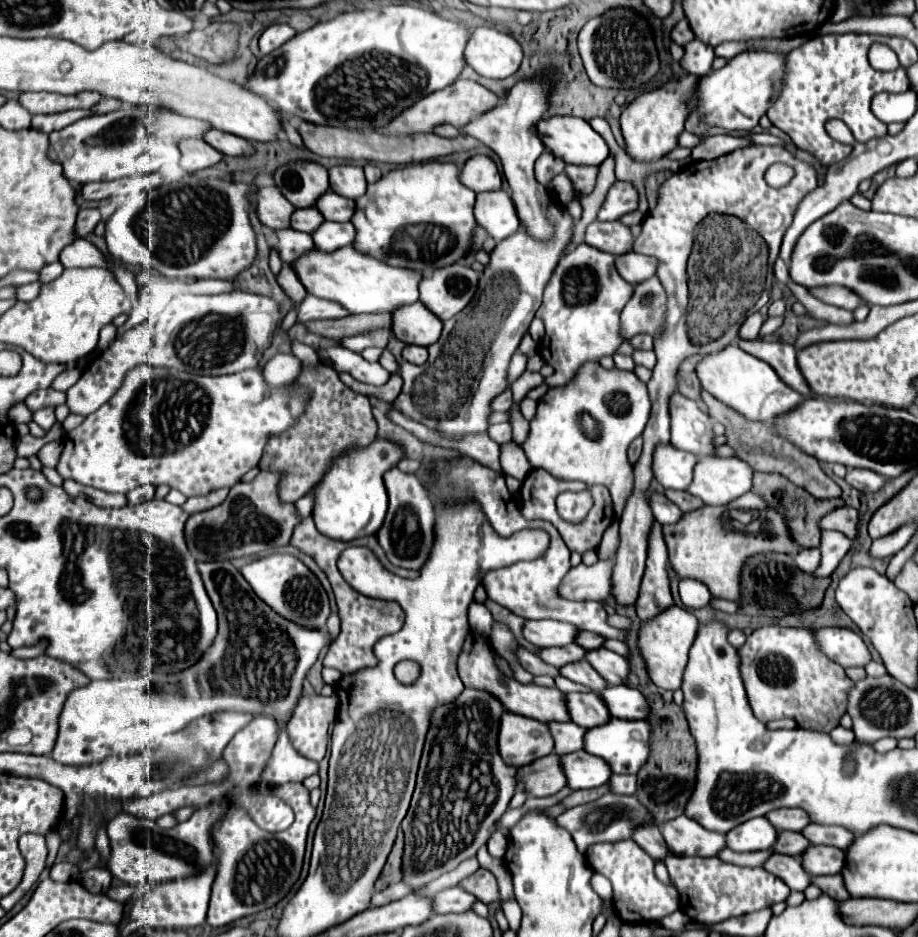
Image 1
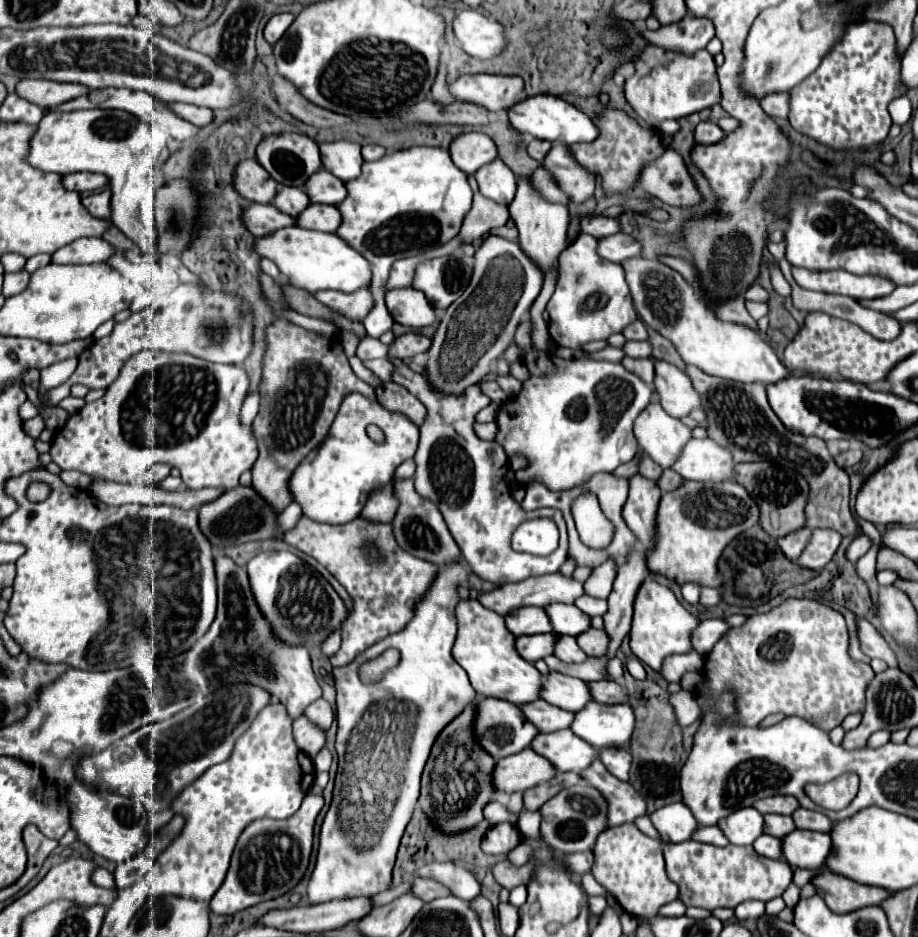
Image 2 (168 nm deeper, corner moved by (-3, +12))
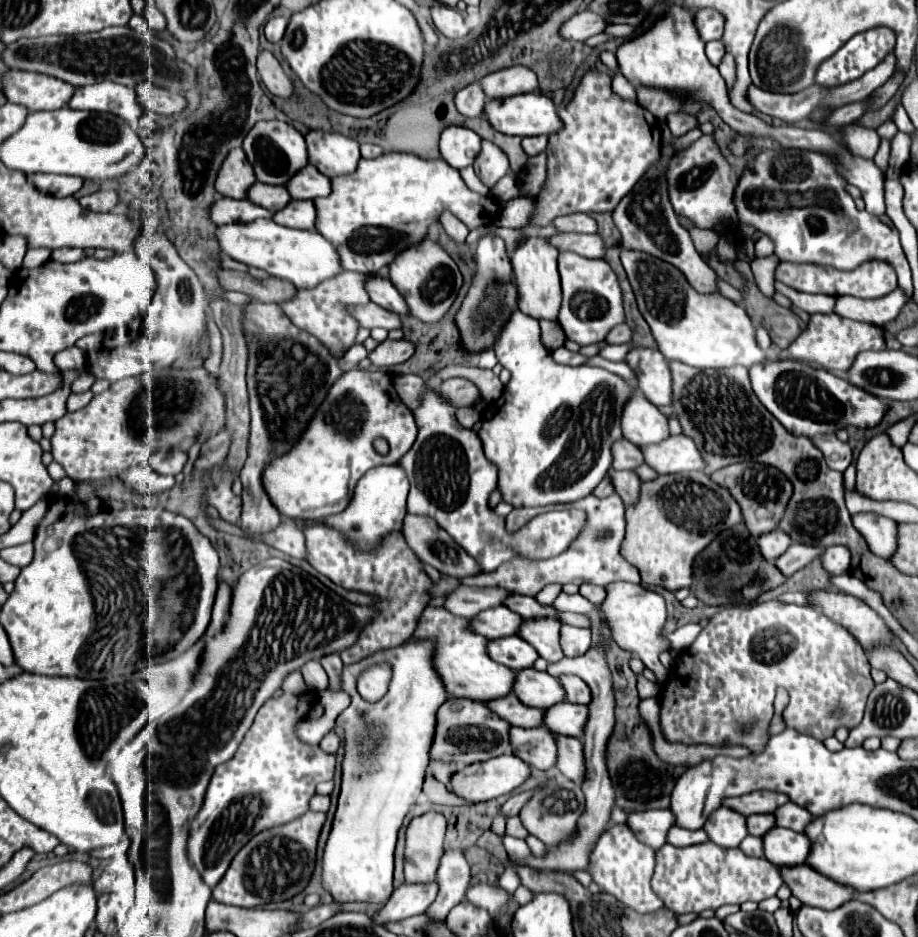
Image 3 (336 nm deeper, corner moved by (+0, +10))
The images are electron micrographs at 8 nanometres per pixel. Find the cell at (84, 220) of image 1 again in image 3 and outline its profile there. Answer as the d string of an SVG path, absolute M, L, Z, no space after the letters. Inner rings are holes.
M102 188L90 196L82 196L78 202L94 212L110 212L118 204L118 192L112 188Z

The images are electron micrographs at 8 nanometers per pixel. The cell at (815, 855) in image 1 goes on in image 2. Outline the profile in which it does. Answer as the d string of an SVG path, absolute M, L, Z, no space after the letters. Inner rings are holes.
M791 832L783 840L785 860L793 868L819 868L831 854L833 840L823 832Z

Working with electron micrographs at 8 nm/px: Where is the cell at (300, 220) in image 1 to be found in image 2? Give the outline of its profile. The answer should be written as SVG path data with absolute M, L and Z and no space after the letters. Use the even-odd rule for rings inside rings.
M281 188L277 194L277 200L273 202L281 212L297 218L309 204L309 196L299 188Z

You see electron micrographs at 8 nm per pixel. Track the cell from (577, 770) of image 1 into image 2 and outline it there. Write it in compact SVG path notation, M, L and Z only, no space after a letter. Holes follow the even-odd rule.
M571 730L551 734L541 732L537 734L537 740L533 740L531 748L549 758L559 772L583 772L599 758L599 752Z

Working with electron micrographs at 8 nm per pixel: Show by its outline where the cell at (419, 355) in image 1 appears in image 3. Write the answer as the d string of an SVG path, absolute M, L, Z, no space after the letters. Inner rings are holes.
M384 340L370 354L370 362L376 368L390 368L406 362L414 354L414 346L408 340Z

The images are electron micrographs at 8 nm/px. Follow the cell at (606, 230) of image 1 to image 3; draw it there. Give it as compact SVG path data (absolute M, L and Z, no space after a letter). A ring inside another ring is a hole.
M568 214L568 216L558 216L554 222L558 232L584 232L584 234L594 234L596 232L596 220L590 218L588 214Z

